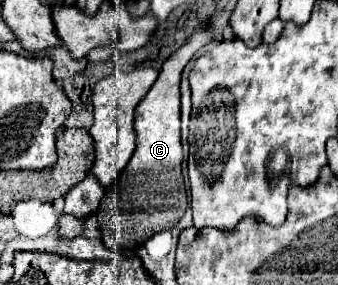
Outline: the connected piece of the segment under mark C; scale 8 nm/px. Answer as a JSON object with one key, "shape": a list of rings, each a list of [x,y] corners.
{"shape":[[[199,28],[197,32],[193,32],[193,36],[167,58],[167,62],[159,70],[159,78],[147,92],[147,98],[143,98],[135,108],[135,152],[127,168],[121,172],[121,178],[117,178],[117,186],[105,188],[97,210],[101,242],[115,254],[145,244],[153,234],[171,230],[187,210],[189,200],[181,172],[183,150],[179,132],[179,78],[185,64],[199,48],[203,48],[211,40],[211,36],[211,28]]]}

